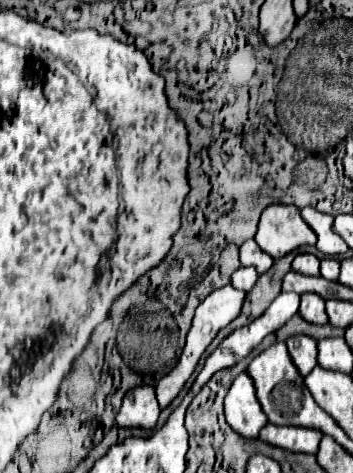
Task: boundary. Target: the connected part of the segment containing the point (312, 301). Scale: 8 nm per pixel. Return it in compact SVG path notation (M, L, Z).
M314 294L300 296L300 310L298 312L310 324L318 324L318 326L328 324L328 316L324 312L324 300L320 296L314 296Z

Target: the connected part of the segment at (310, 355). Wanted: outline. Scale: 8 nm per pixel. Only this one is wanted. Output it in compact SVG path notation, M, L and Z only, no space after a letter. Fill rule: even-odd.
M292 336L286 340L286 346L290 348L290 358L294 360L298 372L306 376L316 366L316 340L310 336Z

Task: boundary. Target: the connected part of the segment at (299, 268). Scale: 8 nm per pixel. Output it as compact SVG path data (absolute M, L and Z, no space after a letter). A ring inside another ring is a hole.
M298 254L292 262L292 270L306 276L320 276L320 260L314 254Z

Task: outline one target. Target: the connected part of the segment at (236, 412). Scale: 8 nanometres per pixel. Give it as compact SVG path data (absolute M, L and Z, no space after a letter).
M246 372L232 382L224 400L224 416L230 428L234 428L234 432L238 432L244 440L258 438L260 430L266 426L266 414L256 400L254 384Z

